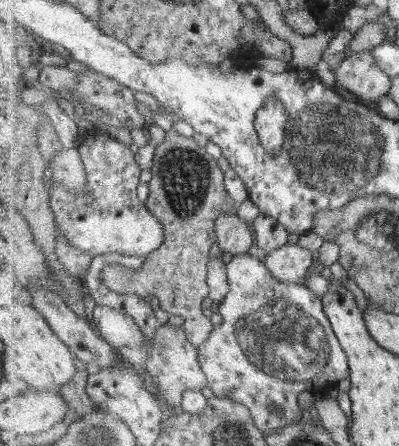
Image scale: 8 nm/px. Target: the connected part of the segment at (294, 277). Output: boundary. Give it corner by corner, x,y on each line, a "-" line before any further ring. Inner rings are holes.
287,244
271,253
266,253
263,262
278,281
302,284
311,275
313,261
316,260
315,252
297,244

